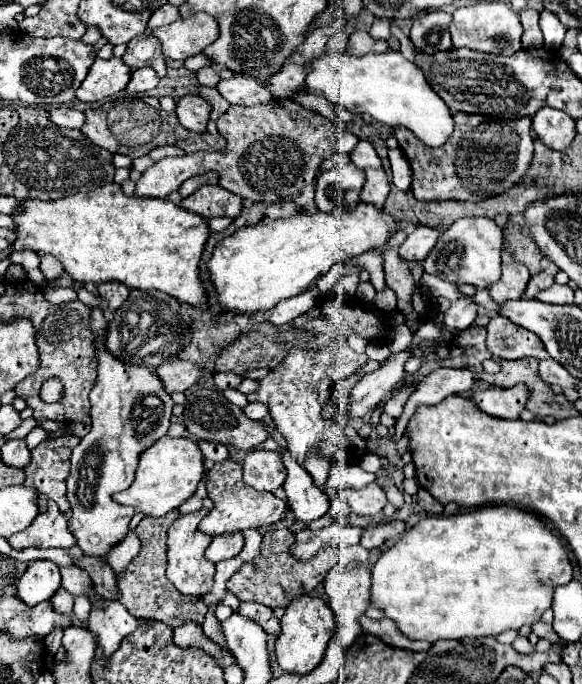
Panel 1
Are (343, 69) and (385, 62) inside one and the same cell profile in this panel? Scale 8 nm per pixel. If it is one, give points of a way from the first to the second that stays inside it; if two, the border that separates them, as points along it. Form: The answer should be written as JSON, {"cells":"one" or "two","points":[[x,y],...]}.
{"cells":"one","points":[[364,64]]}

